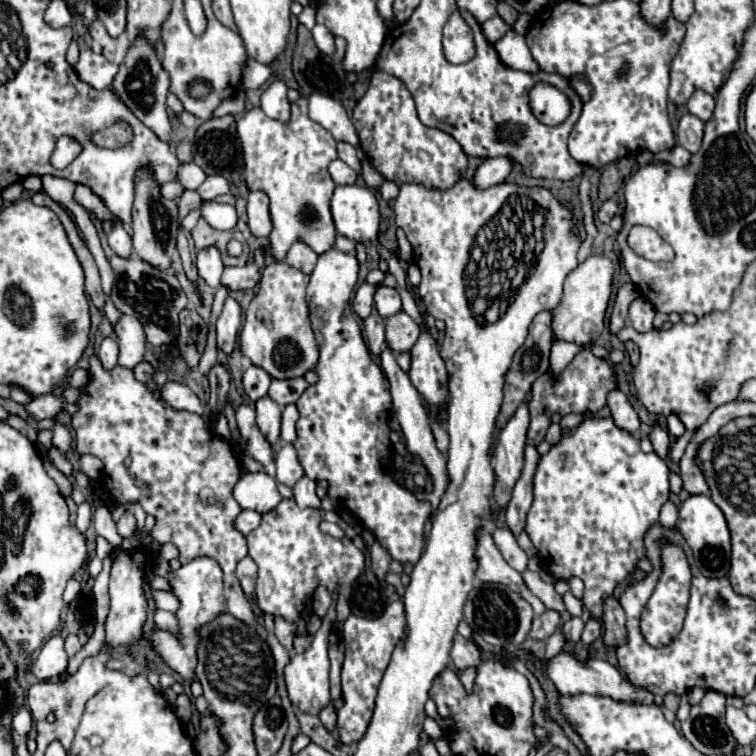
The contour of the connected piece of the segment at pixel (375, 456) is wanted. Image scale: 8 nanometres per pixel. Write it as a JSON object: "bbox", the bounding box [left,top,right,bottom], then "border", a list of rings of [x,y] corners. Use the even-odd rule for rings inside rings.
{"bbox":[293,248,433,564],"border":[[[337,248],[327,250],[319,256],[315,270],[311,272],[311,280],[307,286],[307,302],[311,308],[311,324],[315,334],[319,336],[319,364],[315,372],[319,374],[319,382],[309,386],[301,398],[297,400],[299,420],[297,420],[297,442],[293,444],[297,450],[297,458],[305,470],[305,476],[311,480],[327,480],[329,498],[343,504],[351,510],[365,528],[369,528],[377,542],[391,554],[393,560],[401,564],[415,564],[421,558],[423,542],[425,542],[425,524],[433,514],[433,506],[427,500],[419,500],[407,488],[395,484],[393,480],[393,448],[389,440],[389,418],[391,418],[391,394],[389,382],[383,370],[373,362],[361,328],[351,312],[351,294],[357,284],[359,260],[353,254],[341,252]]]}

